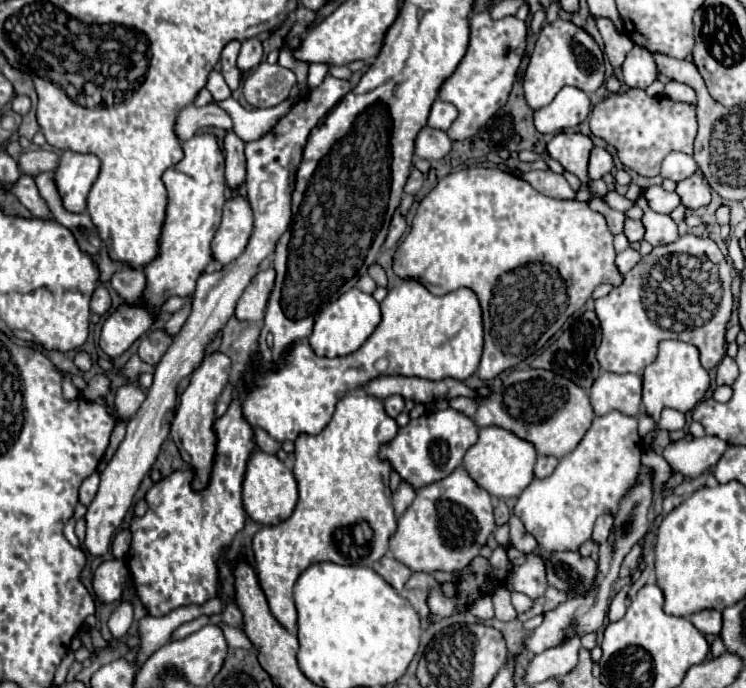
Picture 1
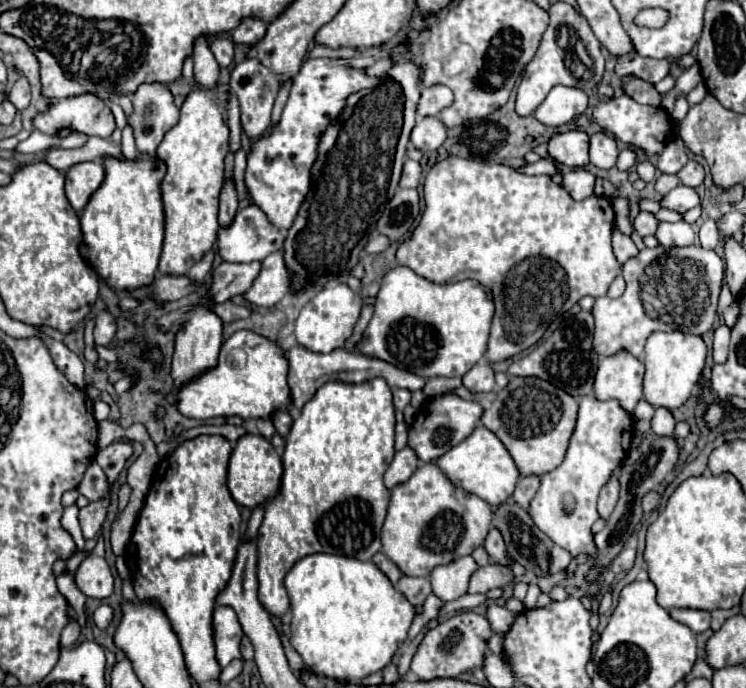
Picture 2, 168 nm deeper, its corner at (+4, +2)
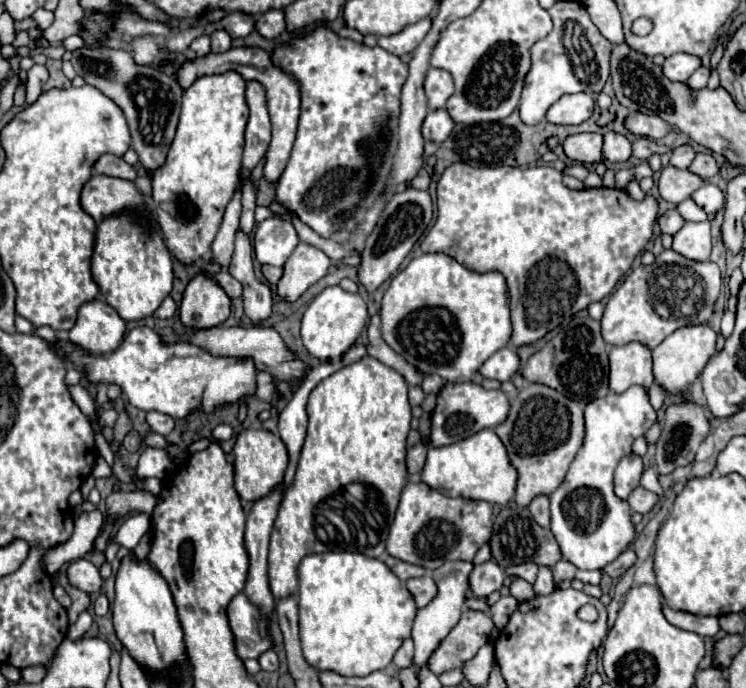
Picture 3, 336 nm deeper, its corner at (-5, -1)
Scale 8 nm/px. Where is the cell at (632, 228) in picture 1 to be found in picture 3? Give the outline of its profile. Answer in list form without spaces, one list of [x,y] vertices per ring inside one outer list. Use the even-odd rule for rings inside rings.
[[[667,210],[663,216],[659,216],[657,222],[659,222],[663,234],[675,234],[675,232],[679,232],[679,228],[685,224],[683,216],[681,216],[677,210]]]

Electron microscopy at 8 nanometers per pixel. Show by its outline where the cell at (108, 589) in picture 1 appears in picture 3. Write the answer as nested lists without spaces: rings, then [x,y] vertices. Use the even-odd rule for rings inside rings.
[[[79,558],[75,562],[71,562],[65,568],[67,580],[71,586],[85,590],[85,592],[99,592],[103,586],[103,580],[99,576],[99,570],[85,558]]]

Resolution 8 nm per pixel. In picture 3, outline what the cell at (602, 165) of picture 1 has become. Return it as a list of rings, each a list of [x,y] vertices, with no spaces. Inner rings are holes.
[[[607,132],[605,134],[605,144],[603,144],[603,156],[609,164],[621,164],[631,158],[631,142],[627,136],[617,134],[617,132]]]

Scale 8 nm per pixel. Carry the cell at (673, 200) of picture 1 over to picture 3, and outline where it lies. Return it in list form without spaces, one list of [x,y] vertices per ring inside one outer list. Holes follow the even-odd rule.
[[[705,182],[699,190],[693,192],[691,198],[693,198],[693,200],[697,202],[697,206],[701,206],[707,214],[717,214],[717,212],[723,208],[723,204],[725,204],[725,194],[721,192],[719,186],[715,186],[715,184],[711,184],[711,182]]]

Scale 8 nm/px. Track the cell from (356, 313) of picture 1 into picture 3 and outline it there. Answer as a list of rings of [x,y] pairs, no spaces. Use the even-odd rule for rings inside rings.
[[[329,286],[319,296],[315,296],[313,302],[309,304],[309,308],[303,316],[303,324],[301,324],[301,338],[303,338],[307,352],[313,358],[317,358],[321,362],[337,360],[361,336],[363,328],[367,326],[367,320],[369,320],[367,304],[359,294],[345,292],[341,286]]]

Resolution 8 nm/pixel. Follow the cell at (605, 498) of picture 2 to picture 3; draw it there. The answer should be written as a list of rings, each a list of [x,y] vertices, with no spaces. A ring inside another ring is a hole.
[[[627,454],[619,460],[615,468],[615,494],[619,498],[627,498],[629,492],[639,486],[643,474],[643,462],[637,454]]]

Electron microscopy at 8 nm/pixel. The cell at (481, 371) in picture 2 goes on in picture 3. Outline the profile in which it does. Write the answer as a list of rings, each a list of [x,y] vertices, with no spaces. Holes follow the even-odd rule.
[[[505,346],[499,352],[495,352],[483,366],[481,366],[481,374],[485,378],[491,380],[499,380],[499,382],[507,382],[513,378],[513,374],[519,370],[519,354],[515,346]]]

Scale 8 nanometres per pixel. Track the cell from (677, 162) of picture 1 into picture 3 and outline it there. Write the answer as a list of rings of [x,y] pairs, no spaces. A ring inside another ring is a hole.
[[[683,144],[683,146],[677,146],[673,150],[673,156],[671,156],[671,164],[677,166],[677,168],[689,168],[691,160],[695,158],[695,152],[689,144]]]

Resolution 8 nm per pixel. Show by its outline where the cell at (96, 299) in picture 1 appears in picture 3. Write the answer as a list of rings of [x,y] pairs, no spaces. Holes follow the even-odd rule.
[[[167,296],[167,298],[163,300],[163,304],[155,310],[153,316],[157,316],[157,318],[171,318],[171,316],[175,314],[175,310],[177,310],[177,304],[173,302],[171,296]]]

